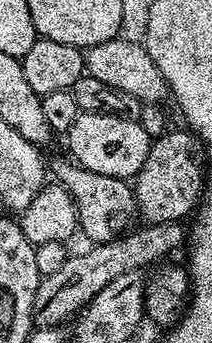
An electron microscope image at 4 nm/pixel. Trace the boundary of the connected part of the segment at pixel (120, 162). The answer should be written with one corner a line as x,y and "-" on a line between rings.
79,113
77,119
73,119
73,127
69,127
69,131
65,134
67,141
67,149
72,158
78,164
83,165
89,171
97,171
97,175
113,175
124,179
134,178
142,169
146,156
149,155
152,138
145,131
145,127
141,127
138,121
130,121
124,117
117,115
101,115
100,113

